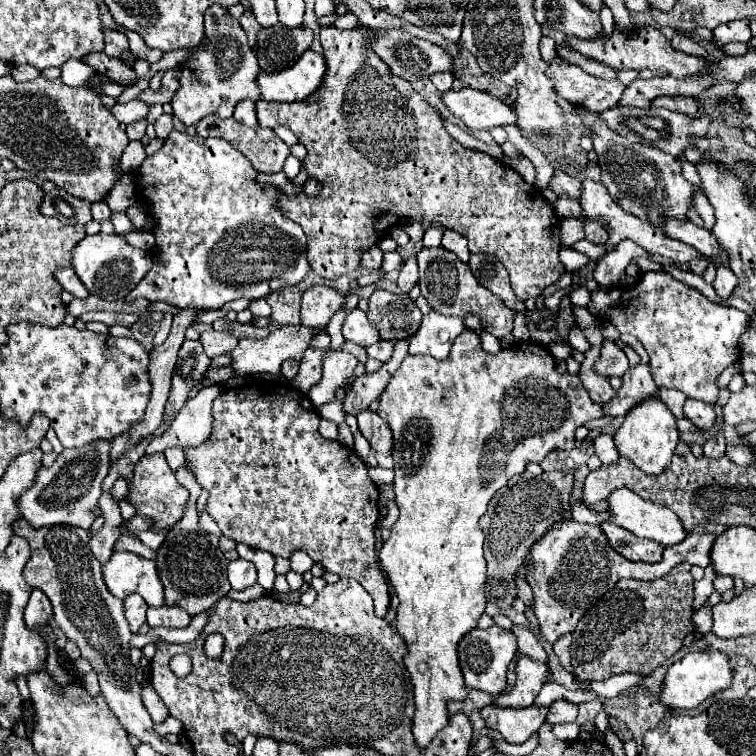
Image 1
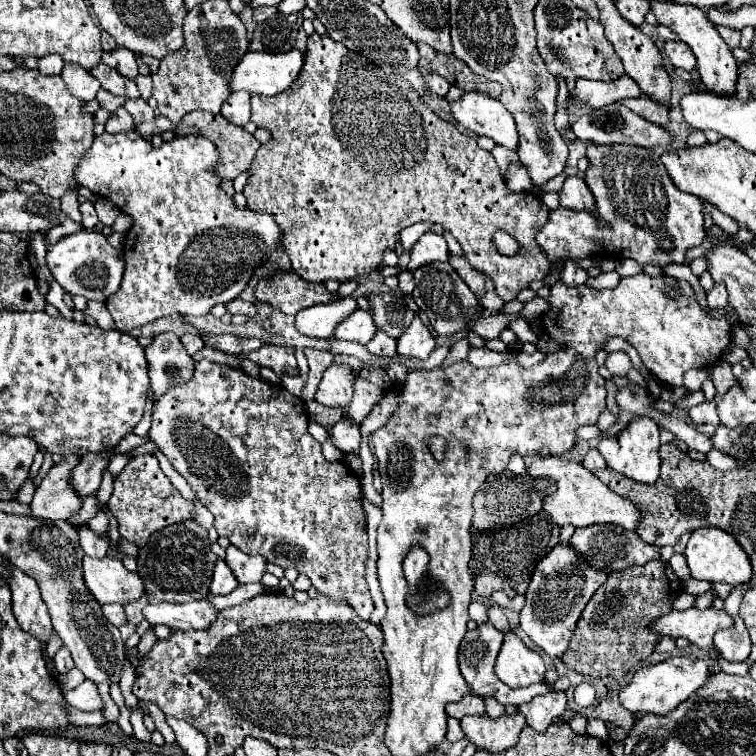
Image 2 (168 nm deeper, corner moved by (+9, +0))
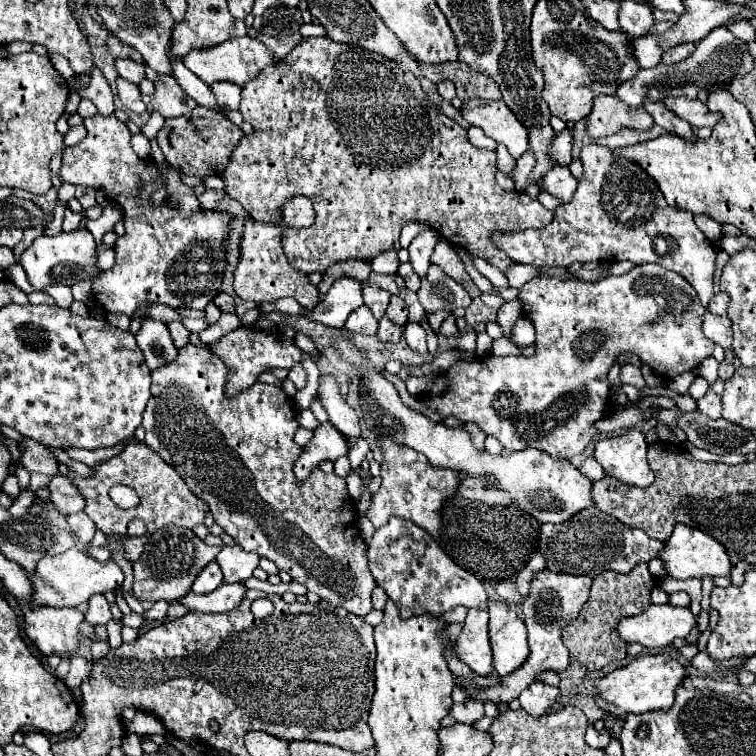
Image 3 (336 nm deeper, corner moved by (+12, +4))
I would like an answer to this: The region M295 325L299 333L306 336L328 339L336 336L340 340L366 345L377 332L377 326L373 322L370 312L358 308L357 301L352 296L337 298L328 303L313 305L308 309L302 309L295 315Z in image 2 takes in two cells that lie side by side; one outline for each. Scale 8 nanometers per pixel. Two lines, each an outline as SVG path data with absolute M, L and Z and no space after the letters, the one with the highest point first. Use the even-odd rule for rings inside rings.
M352 296L337 298L302 309L295 315L295 325L303 335L328 339L335 336L339 322L346 320L357 308L357 301Z
M357 308L346 320L339 322L335 336L340 340L366 345L377 330L370 312Z

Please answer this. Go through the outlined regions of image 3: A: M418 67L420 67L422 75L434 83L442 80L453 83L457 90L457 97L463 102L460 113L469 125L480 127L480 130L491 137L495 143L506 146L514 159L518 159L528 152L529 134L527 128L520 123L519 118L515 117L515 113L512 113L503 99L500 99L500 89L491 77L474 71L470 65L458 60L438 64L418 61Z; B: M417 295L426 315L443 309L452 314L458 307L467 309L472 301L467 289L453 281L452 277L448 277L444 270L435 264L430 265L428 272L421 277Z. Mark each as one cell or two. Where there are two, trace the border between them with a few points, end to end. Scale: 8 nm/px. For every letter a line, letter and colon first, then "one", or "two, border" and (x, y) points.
A: two, border (499, 99), (484, 99), (475, 96), (463, 102)
B: one

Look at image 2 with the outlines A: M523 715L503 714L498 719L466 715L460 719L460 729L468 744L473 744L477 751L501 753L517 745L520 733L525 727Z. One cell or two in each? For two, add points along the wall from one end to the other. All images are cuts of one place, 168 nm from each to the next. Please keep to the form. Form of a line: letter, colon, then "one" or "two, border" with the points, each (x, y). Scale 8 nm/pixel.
A: one

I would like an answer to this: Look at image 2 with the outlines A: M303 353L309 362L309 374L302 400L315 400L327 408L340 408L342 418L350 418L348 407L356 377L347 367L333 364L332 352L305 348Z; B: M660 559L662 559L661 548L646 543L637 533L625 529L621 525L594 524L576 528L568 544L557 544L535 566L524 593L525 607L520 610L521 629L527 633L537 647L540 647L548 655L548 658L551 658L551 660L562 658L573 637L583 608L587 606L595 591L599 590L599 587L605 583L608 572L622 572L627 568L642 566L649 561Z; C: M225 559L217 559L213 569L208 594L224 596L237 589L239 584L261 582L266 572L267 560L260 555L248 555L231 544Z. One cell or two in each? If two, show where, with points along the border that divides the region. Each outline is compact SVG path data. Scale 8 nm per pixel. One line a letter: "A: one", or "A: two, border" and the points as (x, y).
A: two, border (332, 364), (322, 373), (314, 392), (314, 399)
B: two, border (568, 543), (588, 565), (607, 572)
C: two, border (224, 559), (231, 574), (240, 583)

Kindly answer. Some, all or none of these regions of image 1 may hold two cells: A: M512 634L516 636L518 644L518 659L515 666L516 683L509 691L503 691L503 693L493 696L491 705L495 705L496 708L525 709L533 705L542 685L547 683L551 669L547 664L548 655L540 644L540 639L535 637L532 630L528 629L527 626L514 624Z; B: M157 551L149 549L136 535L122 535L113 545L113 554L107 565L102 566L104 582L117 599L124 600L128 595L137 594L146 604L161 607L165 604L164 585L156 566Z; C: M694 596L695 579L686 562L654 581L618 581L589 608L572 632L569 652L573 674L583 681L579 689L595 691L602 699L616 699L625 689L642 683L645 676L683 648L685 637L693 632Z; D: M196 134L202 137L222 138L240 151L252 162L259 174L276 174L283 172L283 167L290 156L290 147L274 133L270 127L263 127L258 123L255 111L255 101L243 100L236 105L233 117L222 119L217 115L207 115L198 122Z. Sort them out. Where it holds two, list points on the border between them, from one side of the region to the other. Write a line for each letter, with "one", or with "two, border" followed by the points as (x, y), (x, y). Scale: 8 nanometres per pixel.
A: two, border (518, 654), (522, 653), (546, 664)
B: two, border (113, 552), (130, 551), (154, 560)
C: two, border (644, 676), (639, 672), (621, 672), (603, 680), (591, 680), (583, 683)
D: two, border (232, 118), (241, 124), (251, 127), (259, 124)

